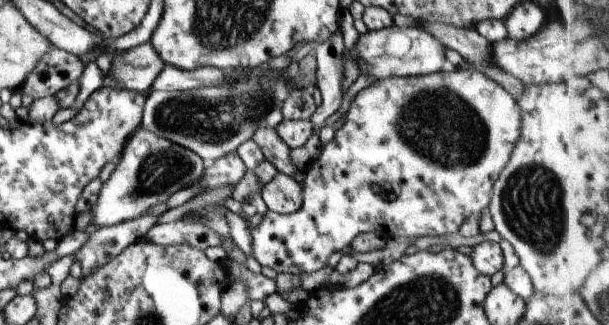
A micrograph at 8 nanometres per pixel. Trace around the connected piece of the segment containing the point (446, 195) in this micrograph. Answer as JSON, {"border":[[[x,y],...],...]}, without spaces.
{"border":[[[457,68],[451,72],[437,72],[413,77],[393,77],[376,80],[374,84],[360,90],[345,113],[343,126],[335,131],[335,136],[322,145],[318,159],[305,171],[302,185],[303,202],[296,213],[282,215],[268,210],[263,214],[259,226],[251,228],[253,238],[253,257],[261,264],[273,268],[277,274],[313,274],[321,270],[333,252],[341,252],[346,246],[353,246],[359,233],[380,232],[386,240],[398,236],[405,238],[419,238],[420,236],[447,236],[457,232],[465,220],[473,214],[479,214],[489,206],[493,196],[493,186],[499,180],[503,168],[507,166],[509,158],[517,140],[521,136],[521,108],[516,98],[494,80],[487,78],[482,72],[473,68]]]}

